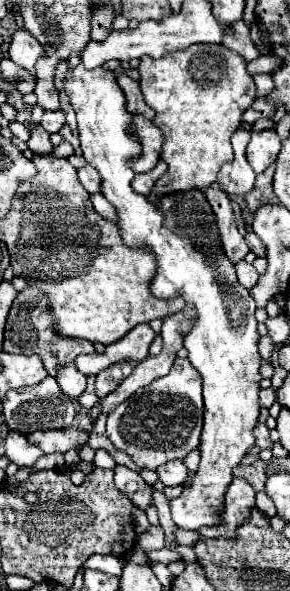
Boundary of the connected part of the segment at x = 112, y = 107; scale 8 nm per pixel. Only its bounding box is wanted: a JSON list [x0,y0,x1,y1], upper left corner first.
[66,66,262,530]

